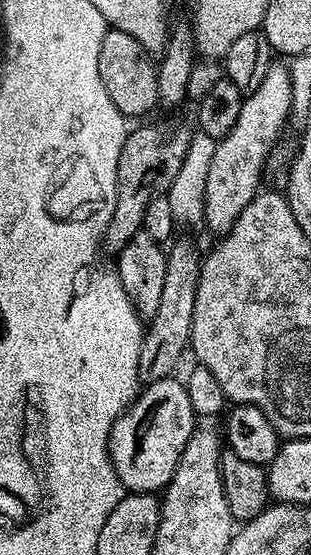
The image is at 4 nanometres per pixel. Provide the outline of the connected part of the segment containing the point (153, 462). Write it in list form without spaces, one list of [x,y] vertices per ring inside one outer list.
[[[176,377],[147,384],[110,429],[108,452],[128,493],[160,493],[168,486],[186,449],[186,441],[198,430],[198,416],[190,405],[183,382]]]

